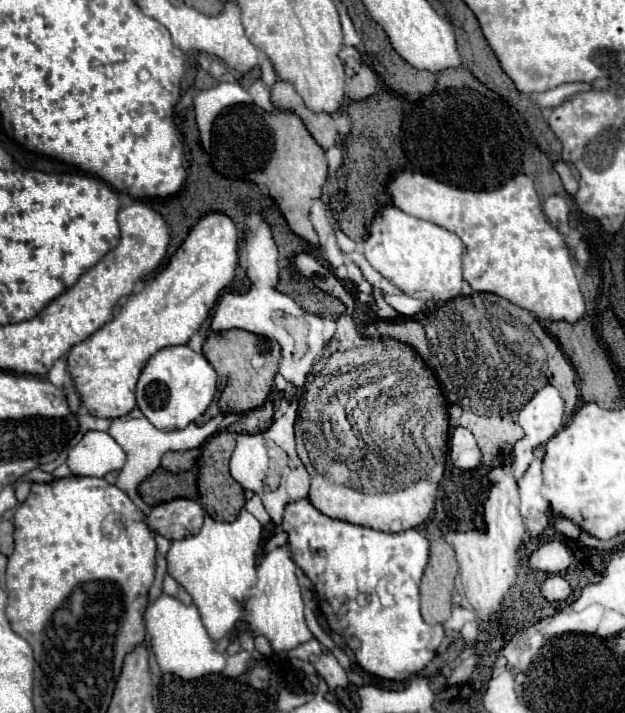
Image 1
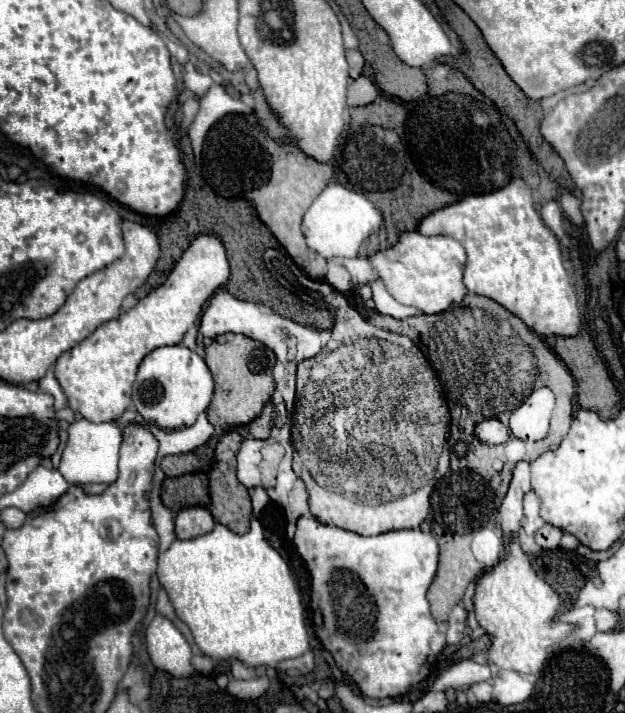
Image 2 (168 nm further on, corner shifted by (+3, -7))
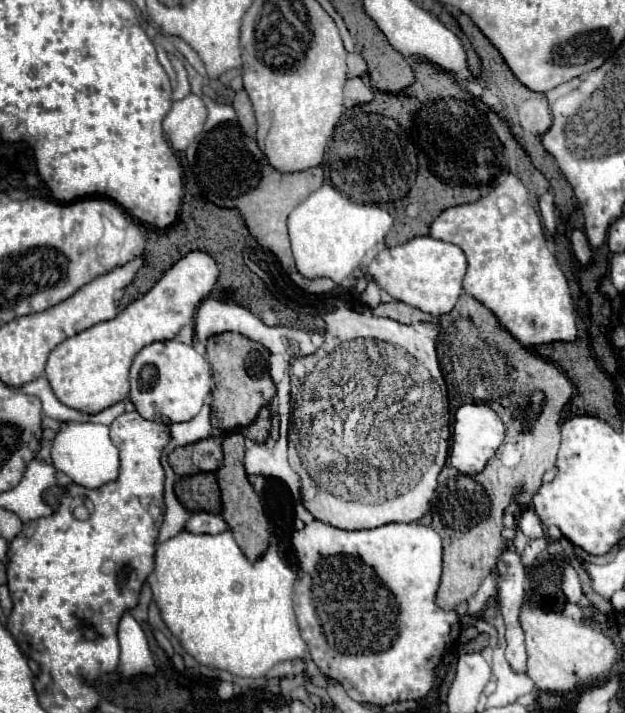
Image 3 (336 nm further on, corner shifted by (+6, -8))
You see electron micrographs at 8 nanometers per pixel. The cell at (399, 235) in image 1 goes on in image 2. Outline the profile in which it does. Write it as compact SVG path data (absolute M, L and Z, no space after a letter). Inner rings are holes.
M404 232L398 244L384 252L376 252L370 262L380 272L386 290L400 304L414 306L424 314L444 312L452 304L460 304L468 292L462 284L466 252L458 240L448 236L424 236L420 232Z

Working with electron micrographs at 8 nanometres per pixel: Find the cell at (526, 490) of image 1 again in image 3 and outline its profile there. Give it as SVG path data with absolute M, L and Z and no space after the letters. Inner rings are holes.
M529 507L529 509L523 509L519 519L517 519L517 527L527 535L527 537L543 537L545 535L545 529L539 521L539 517L535 515L535 511Z

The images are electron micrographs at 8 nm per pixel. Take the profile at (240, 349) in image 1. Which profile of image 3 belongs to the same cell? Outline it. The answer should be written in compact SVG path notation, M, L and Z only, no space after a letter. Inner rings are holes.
M239 333L219 335L215 339L215 361L213 361L213 337L207 341L207 361L211 363L211 367L215 365L215 387L211 391L213 395L211 409L213 409L213 415L217 417L217 427L223 431L251 425L259 409L267 405L271 397L275 397L275 385L271 377L265 375L259 379L251 379L247 373L241 373L241 377L237 377L237 341L249 341L249 339L241 337Z

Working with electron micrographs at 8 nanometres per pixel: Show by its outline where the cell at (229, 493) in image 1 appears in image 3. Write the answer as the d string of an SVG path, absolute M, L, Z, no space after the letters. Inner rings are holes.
M231 433L229 437L225 437L223 439L223 453L225 453L225 461L223 461L221 469L217 469L217 481L219 481L219 489L221 489L221 501L223 501L221 515L223 515L225 523L229 525L237 545L253 561L267 549L267 543L271 539L271 531L269 531L269 521L263 513L263 505L259 501L259 495L255 493L253 485L247 481L245 469L243 469L241 459L245 453L245 437L241 433Z

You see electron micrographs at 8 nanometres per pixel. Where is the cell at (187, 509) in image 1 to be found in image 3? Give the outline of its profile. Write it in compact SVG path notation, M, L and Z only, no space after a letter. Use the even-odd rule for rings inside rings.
M193 513L185 523L185 531L189 533L221 533L225 529L227 523L221 519L221 515L213 513Z

